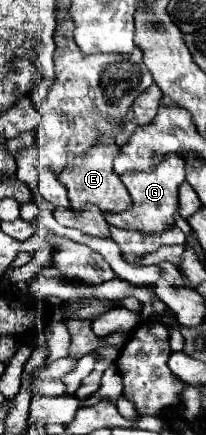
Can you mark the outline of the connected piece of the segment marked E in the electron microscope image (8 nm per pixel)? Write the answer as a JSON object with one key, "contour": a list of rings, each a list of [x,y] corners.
{"contour":[[[100,138],[100,142],[92,148],[92,152],[88,152],[88,156],[68,160],[68,166],[58,176],[58,180],[68,190],[72,210],[82,210],[88,204],[98,206],[102,212],[124,212],[124,210],[132,208],[134,202],[130,200],[130,194],[124,188],[120,176],[116,176],[116,172],[112,168],[118,154],[120,154],[120,148],[114,144],[112,138]]]}

